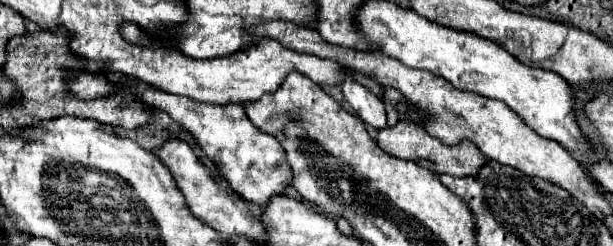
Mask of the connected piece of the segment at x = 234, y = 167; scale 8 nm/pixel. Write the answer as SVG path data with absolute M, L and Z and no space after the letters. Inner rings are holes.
M145 87L141 101L153 109L159 109L169 115L181 129L189 131L201 151L217 165L225 175L233 191L247 201L265 205L273 195L281 195L283 189L291 183L291 171L285 161L285 151L277 139L259 131L241 105L209 105L183 95L171 95L155 87Z

